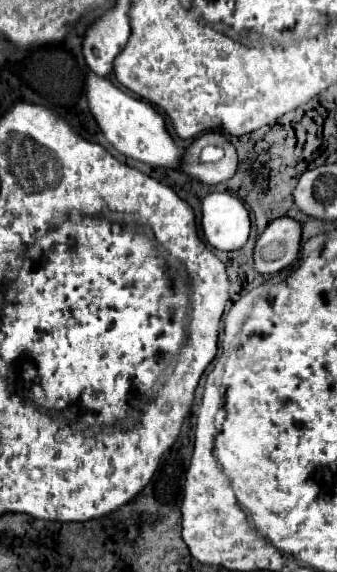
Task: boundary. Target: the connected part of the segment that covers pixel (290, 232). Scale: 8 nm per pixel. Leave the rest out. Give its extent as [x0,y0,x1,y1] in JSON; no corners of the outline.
[255,217,303,273]

